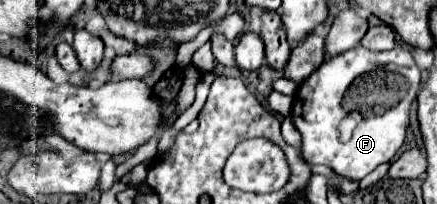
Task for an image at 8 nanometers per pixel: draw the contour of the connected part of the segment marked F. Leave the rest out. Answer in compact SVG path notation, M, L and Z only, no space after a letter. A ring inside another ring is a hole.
M363 46L351 48L333 60L323 62L295 92L291 120L303 138L303 156L307 162L325 164L347 180L363 180L379 164L391 162L395 152L403 146L411 104L417 98L421 84L421 70L417 68L407 48L393 48L389 52L373 52Z

